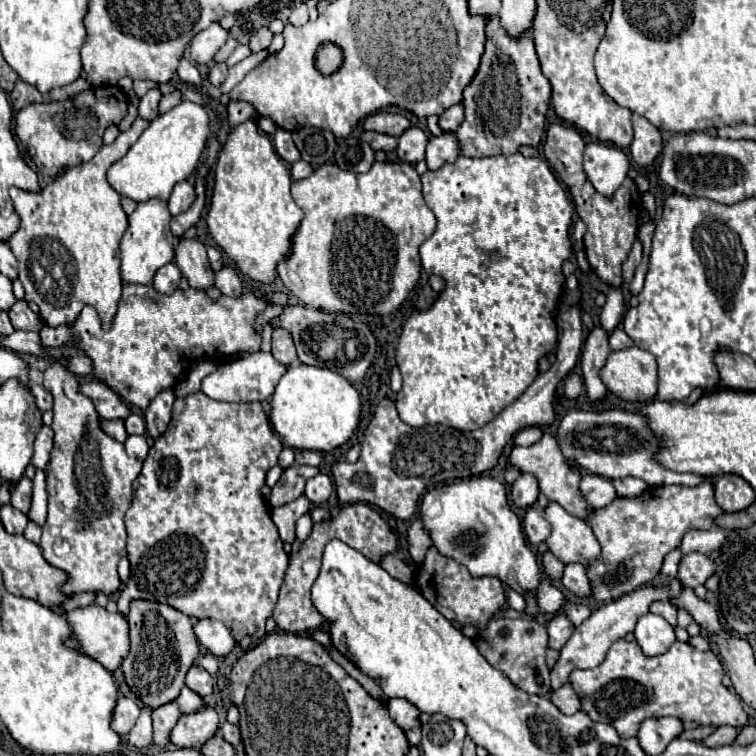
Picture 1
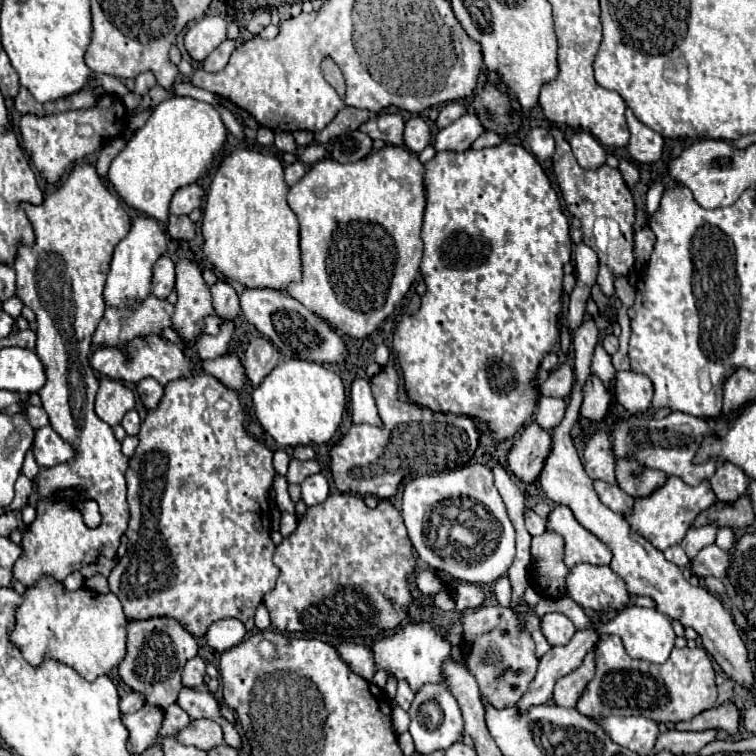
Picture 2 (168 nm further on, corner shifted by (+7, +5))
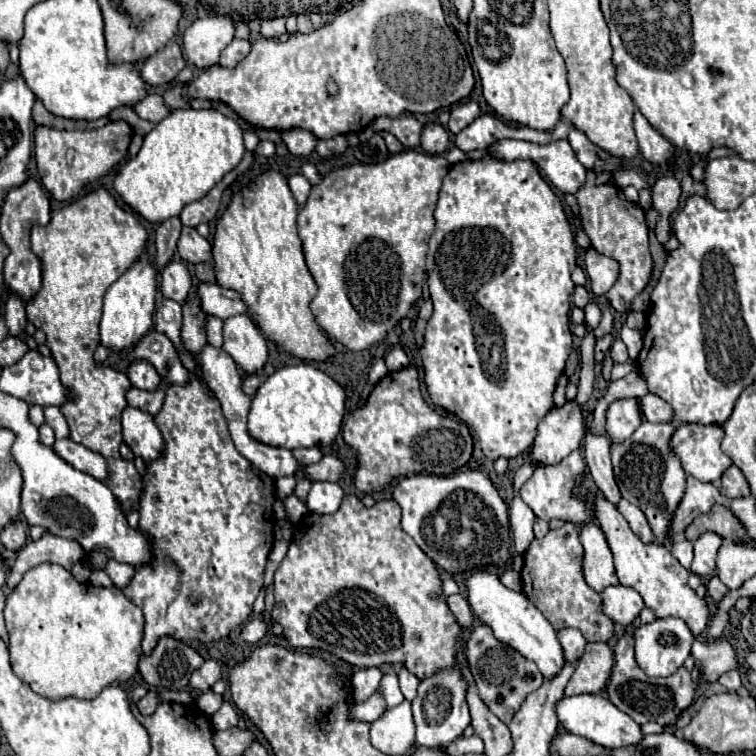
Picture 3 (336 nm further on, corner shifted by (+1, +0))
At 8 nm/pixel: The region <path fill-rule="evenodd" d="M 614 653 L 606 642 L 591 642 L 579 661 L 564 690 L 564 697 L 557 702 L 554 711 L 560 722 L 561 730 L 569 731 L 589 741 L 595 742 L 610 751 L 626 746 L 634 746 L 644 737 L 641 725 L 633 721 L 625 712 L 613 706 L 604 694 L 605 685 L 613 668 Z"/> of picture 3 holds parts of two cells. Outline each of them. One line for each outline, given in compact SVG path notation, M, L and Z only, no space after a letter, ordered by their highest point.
M591 642L579 661L564 690L564 697L579 694L604 694L613 668L614 653L606 642Z
M579 694L563 697L561 701L557 702L554 711L560 722L561 730L588 738L589 741L604 746L610 751L634 746L644 737L641 725L634 722L628 714L613 706L605 694Z

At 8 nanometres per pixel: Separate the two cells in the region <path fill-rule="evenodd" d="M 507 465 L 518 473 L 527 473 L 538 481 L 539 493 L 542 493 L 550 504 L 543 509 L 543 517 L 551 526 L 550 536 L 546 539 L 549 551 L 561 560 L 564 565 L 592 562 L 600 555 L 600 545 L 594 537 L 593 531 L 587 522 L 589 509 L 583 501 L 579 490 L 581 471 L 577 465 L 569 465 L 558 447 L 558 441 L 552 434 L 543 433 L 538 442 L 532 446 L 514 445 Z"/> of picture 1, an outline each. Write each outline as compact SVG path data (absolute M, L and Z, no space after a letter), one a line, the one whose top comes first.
M543 433L538 442L532 446L518 446L514 445L510 456L508 456L507 465L518 473L527 473L534 476L538 481L539 493L542 493L551 502L557 502L573 516L578 518L587 519L589 516L589 509L586 502L583 501L582 495L579 490L579 483L581 479L581 471L577 465L569 465L566 458L563 458L562 452L558 447L558 441L552 434Z
M549 502L548 506L543 509L543 517L551 526L550 536L546 539L549 551L561 560L564 565L571 563L580 563L582 565L592 562L600 555L600 545L594 537L593 531L588 525L587 519L573 516L566 512L557 502Z

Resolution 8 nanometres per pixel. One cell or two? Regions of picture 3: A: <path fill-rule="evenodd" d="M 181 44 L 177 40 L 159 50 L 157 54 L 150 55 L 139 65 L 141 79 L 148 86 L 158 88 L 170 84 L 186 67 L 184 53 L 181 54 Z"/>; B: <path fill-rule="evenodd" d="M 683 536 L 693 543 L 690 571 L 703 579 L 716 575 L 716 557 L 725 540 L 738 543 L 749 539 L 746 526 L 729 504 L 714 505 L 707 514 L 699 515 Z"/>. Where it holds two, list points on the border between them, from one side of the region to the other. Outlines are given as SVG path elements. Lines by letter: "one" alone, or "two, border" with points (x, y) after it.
A: one
B: two, border (724, 540), (718, 533), (708, 530), (692, 541)

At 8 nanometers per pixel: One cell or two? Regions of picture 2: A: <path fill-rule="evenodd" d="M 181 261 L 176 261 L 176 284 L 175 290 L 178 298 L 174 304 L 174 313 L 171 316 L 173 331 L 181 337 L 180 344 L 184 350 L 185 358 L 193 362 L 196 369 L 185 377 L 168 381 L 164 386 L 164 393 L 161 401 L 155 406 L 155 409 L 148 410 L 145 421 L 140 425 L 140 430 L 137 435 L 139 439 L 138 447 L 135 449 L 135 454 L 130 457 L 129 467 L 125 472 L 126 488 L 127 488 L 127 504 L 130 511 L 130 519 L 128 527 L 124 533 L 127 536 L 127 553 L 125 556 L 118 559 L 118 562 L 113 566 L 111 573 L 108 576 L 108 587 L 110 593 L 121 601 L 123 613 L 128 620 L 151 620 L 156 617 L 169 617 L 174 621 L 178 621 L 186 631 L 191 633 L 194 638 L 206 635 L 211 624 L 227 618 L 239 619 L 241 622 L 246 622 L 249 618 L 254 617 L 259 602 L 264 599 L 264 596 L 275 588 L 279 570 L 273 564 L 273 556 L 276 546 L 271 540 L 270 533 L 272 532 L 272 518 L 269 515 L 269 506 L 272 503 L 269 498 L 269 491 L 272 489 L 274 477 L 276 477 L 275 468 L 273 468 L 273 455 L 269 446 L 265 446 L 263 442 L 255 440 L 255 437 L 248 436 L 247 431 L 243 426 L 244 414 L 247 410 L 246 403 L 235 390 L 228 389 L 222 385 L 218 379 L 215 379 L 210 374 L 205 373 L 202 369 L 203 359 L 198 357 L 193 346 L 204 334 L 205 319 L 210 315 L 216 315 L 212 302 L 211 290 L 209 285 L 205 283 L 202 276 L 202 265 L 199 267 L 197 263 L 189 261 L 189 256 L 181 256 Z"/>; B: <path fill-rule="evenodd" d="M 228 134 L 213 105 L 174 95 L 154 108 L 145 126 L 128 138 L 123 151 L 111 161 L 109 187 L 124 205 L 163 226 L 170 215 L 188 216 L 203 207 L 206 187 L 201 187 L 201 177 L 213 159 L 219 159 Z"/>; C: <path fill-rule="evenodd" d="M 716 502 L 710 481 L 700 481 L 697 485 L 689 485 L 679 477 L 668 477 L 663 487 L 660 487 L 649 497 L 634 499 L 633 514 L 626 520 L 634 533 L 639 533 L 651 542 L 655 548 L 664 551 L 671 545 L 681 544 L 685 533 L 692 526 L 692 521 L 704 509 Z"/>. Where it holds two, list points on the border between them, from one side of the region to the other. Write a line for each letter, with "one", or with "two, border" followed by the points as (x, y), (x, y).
A: one
B: two, border (200, 182), (196, 181), (182, 186), (171, 197), (168, 206), (170, 214)
C: one

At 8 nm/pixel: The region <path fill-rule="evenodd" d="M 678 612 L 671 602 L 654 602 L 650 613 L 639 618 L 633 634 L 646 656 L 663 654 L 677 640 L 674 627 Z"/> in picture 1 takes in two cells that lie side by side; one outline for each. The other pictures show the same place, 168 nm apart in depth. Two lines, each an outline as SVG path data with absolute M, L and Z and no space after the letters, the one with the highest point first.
M654 602L653 605L650 605L651 614L657 614L657 616L664 618L673 627L677 626L678 612L677 606L671 602Z
M644 614L639 618L633 634L646 656L663 654L677 639L675 628L657 614Z

